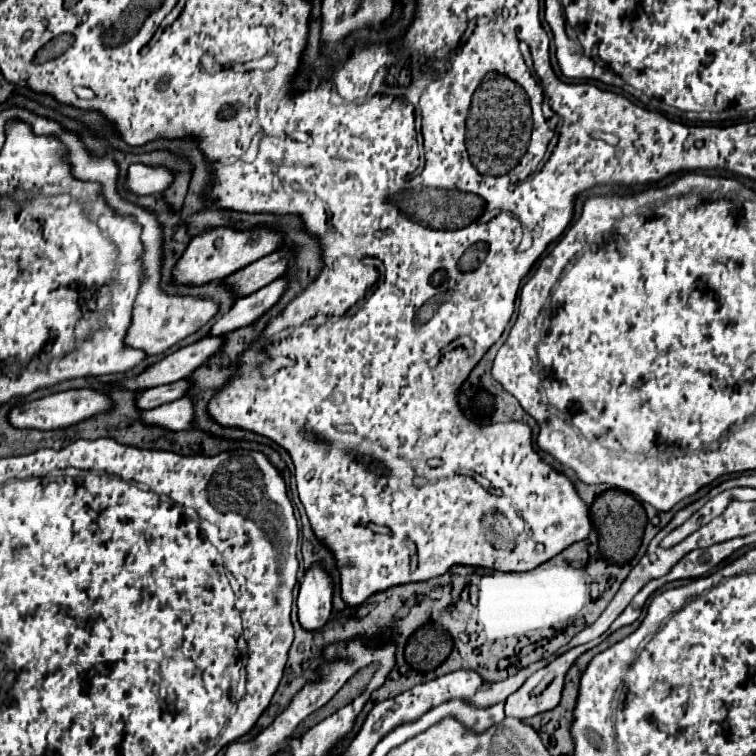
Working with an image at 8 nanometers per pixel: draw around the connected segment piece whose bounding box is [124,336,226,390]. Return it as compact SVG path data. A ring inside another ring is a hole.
M206 336L186 348L180 348L168 354L162 362L150 366L138 378L126 380L124 386L134 390L136 386L154 388L160 384L170 384L182 378L188 378L196 368L200 368L210 356L214 356L226 342L226 336Z

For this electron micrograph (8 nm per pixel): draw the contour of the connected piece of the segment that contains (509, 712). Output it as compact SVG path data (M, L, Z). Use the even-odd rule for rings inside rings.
M550 666L532 674L514 694L506 698L506 716L530 718L552 710L558 702L554 702L554 694L550 694L550 682L554 682L554 678L550 678Z

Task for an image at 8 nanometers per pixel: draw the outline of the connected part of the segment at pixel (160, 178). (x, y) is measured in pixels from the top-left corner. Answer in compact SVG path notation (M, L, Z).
M132 164L128 170L126 188L136 194L156 194L170 188L174 182L174 172L166 166L148 166L148 164Z

